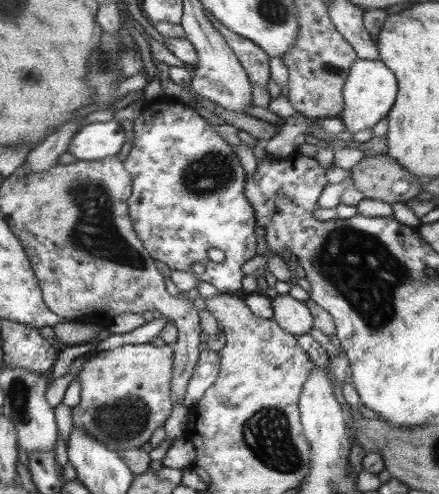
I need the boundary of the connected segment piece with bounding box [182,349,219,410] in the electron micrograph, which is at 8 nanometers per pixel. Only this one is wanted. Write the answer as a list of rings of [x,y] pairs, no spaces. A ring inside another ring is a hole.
[[[206,349],[198,353],[191,379],[187,384],[182,405],[191,410],[199,403],[202,394],[213,384],[218,374],[218,354]]]

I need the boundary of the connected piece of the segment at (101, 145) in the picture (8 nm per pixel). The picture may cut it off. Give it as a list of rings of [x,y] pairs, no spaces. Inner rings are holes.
[[[110,119],[105,122],[89,123],[72,136],[66,152],[71,153],[76,160],[101,160],[105,156],[113,156],[121,150],[125,135],[121,125]]]

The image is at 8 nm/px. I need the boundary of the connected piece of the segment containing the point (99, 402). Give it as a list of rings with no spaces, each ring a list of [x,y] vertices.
[[[125,344],[89,354],[76,375],[81,392],[79,404],[72,408],[72,426],[79,426],[96,442],[119,453],[147,443],[172,411],[172,346]]]

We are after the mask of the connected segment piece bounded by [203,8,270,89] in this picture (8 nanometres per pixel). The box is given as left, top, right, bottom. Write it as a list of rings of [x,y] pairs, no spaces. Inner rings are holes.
[[[204,8],[203,14],[211,22],[216,32],[224,39],[226,45],[231,48],[235,58],[246,72],[249,82],[255,84],[255,86],[259,86],[259,88],[266,89],[270,78],[267,54],[259,46],[255,46],[249,40],[237,37],[237,34],[233,34],[233,32],[227,30]]]

